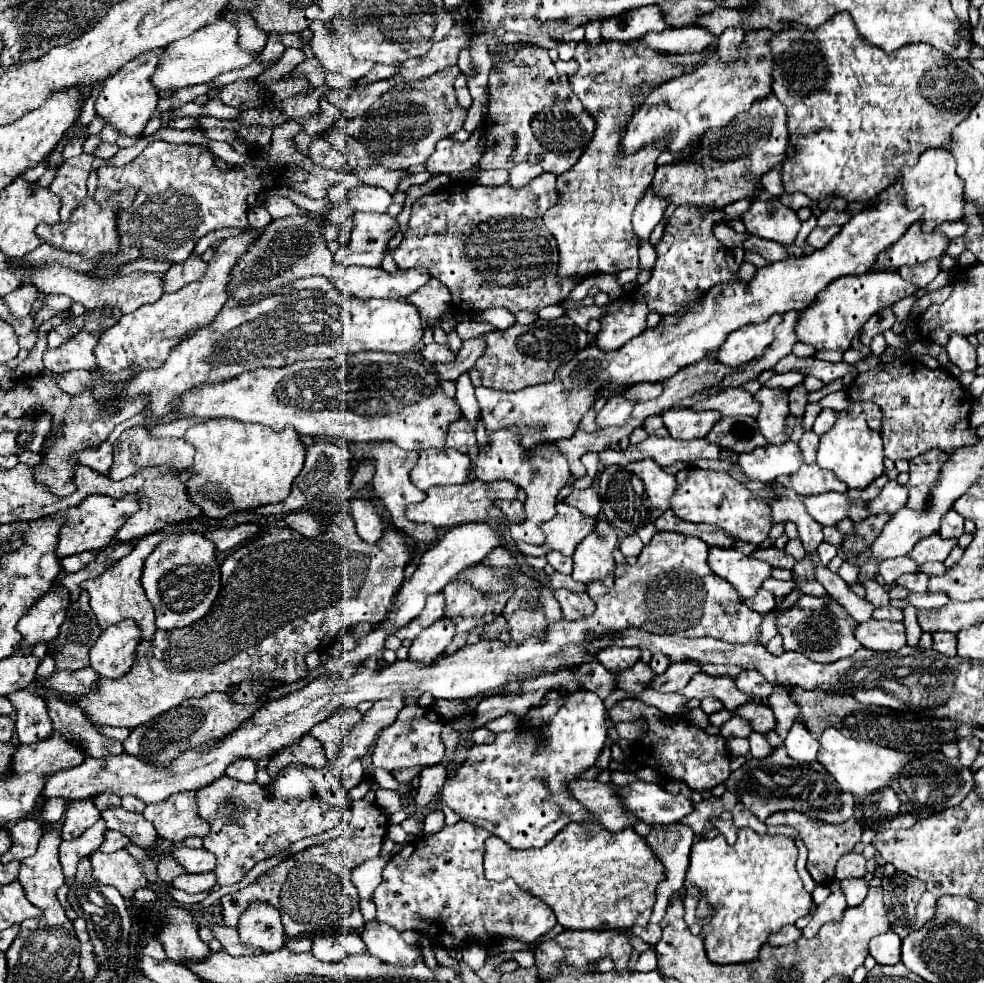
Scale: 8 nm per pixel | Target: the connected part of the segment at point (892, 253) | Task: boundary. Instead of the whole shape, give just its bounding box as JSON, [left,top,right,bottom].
[876,221,948,269]

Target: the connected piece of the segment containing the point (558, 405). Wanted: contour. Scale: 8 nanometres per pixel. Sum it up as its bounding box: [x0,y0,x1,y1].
[476,379,600,449]

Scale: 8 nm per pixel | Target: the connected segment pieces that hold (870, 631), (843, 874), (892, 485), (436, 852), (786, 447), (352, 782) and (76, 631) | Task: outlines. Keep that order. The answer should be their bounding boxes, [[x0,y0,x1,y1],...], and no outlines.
[[854,619,906,651],[836,853,866,879],[868,481,908,513],[372,821,556,949],[740,441,802,481],[342,761,364,789],[50,591,102,671]]

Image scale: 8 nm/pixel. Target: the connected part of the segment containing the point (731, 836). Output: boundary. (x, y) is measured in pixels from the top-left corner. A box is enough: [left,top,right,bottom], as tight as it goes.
[712,813,736,845]

